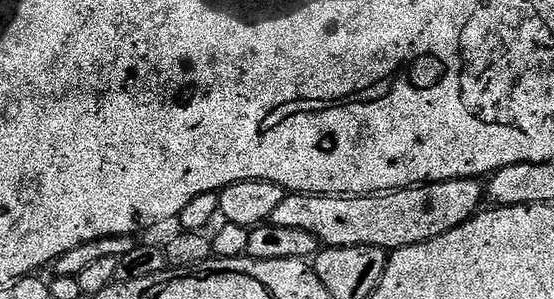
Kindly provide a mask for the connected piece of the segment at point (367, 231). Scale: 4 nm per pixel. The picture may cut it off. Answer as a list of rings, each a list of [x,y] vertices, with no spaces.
[[[468,178],[466,180],[437,180],[413,188],[400,188],[394,192],[370,196],[287,194],[284,195],[281,206],[277,206],[277,210],[273,210],[269,222],[273,226],[285,226],[289,230],[305,230],[305,234],[313,234],[320,245],[329,248],[365,246],[366,248],[394,250],[437,238],[471,219],[480,211],[479,203],[483,198],[485,200],[484,185],[479,184],[482,183],[478,179]]]

